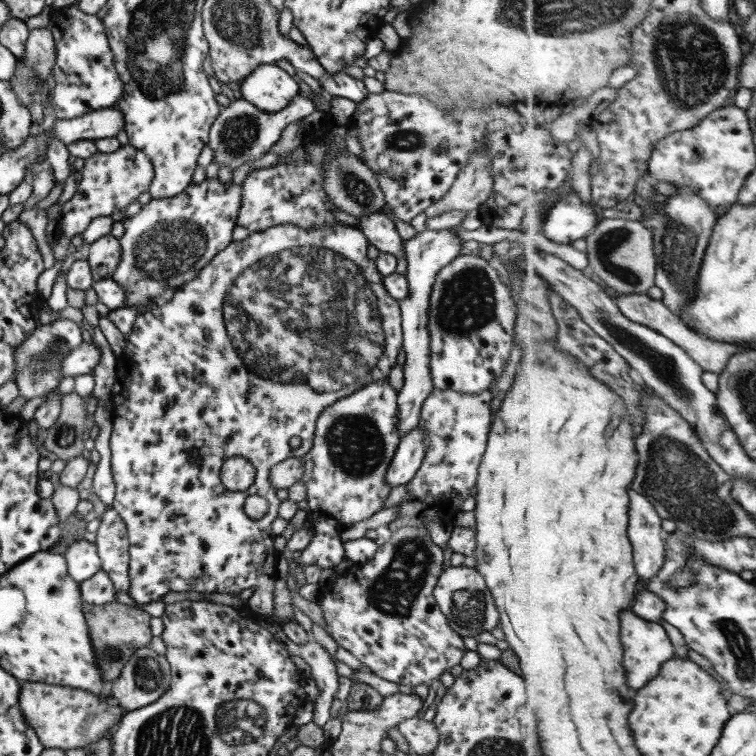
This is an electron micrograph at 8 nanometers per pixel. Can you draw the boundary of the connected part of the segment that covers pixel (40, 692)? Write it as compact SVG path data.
M20 682L17 700L19 700L19 708L25 722L36 732L36 738L40 740L44 748L85 748L93 741L101 739L109 729L114 728L124 714L123 708L110 695L95 696L85 690L42 682Z

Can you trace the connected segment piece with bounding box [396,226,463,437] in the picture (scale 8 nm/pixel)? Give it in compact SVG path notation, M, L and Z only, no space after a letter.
M457 226L450 229L424 230L404 241L407 270L404 277L408 292L406 298L398 302L402 348L405 353L402 366L402 387L397 391L396 396L397 430L399 430L400 437L418 426L423 400L433 389L433 382L429 376L429 338L426 325L428 299L435 274L459 254L463 242L455 236L455 227Z

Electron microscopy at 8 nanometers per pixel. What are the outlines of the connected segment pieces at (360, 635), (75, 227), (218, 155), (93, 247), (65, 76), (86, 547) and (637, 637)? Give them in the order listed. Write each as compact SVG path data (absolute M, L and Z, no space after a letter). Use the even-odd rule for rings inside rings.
M401 527L391 532L390 538L384 542L365 564L357 566L357 573L345 574L332 578L321 585L316 600L321 609L325 624L323 630L341 648L345 648L367 670L375 675L407 686L439 683L443 672L459 664L461 657L467 651L461 637L449 628L447 619L441 614L433 598L432 592L437 577L441 574L443 554L429 538L424 528Z
M126 144L109 153L96 150L89 158L83 159L83 167L79 173L81 174L79 185L69 201L63 203L56 219L57 230L63 232L65 238L69 239L77 234L83 234L93 218L110 216L115 210L125 209L125 206L137 200L141 192L147 192L153 178L153 167L144 152Z
M309 88L306 97L302 96L301 92L297 92L297 96L293 96L289 104L277 112L261 111L243 97L232 100L227 107L221 107L208 134L207 143L213 154L213 164L218 168L227 166L229 170L237 170L241 164L257 160L259 156L269 152L269 148L275 144L276 140L279 140L279 134L287 124L294 120L302 120L317 110L314 99Z
M106 234L89 244L87 264L91 269L92 283L109 278L115 272L121 256L118 238Z
M76 3L66 7L52 9L50 12L49 26L47 27L55 42L55 62L50 74L53 76L53 93L51 94L51 107L59 120L71 120L87 112L99 109L113 109L119 98L123 96L123 82L119 79L113 67L113 53L109 48L103 23L97 15L85 14L79 10Z
M81 539L73 542L65 550L64 558L69 577L78 583L91 578L95 572L101 569L101 561L93 540Z
M625 611L625 620L621 620L621 642L625 644L625 672L629 672L629 686L643 688L649 680L659 676L663 664L675 659L676 649L668 630L661 623L643 620L637 613Z

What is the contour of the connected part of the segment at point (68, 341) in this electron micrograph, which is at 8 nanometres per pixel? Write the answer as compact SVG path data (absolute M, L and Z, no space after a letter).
M65 318L33 328L32 334L14 349L15 364L13 364L13 381L18 388L18 394L25 400L31 400L55 388L61 381L59 367L64 357L73 349L77 349L83 341L79 325Z

